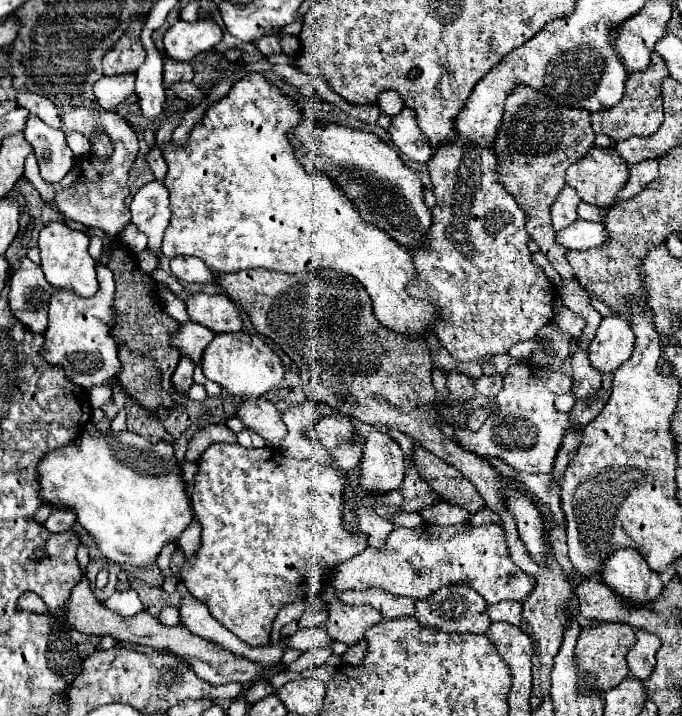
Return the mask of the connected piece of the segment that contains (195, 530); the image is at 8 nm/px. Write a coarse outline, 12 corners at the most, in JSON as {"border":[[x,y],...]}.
{"border":[[195,519],[181,534],[185,558],[200,547],[201,526]]}

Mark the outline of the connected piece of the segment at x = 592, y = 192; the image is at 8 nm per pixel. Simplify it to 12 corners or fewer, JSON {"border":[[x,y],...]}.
{"border":[[592,146],[566,170],[584,202],[612,206],[628,180],[614,148]]}

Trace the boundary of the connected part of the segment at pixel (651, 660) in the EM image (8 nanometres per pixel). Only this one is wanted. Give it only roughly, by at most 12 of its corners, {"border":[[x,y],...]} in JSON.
{"border":[[646,630],[636,632],[628,652],[630,674],[648,680],[656,666],[660,638]]}

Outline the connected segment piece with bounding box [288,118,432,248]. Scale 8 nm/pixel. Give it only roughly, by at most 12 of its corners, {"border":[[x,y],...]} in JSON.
{"border":[[304,118],[288,140],[404,248],[432,224],[418,174],[370,132]]}

